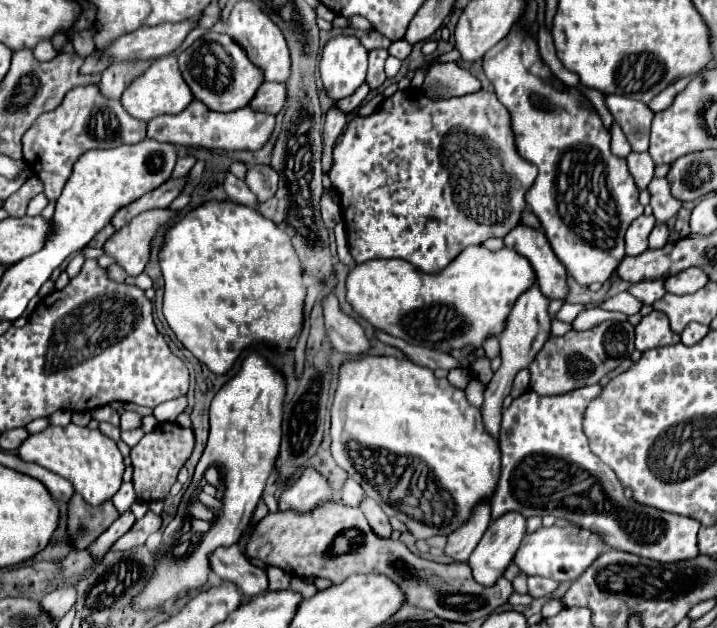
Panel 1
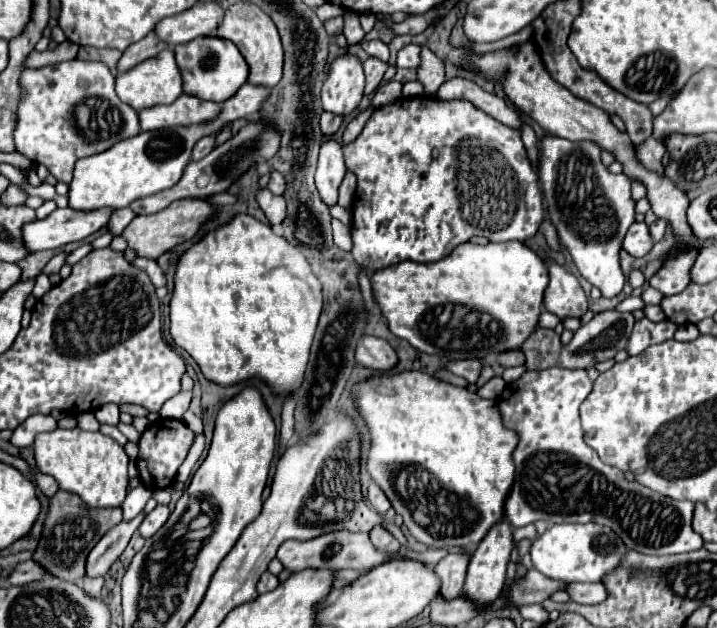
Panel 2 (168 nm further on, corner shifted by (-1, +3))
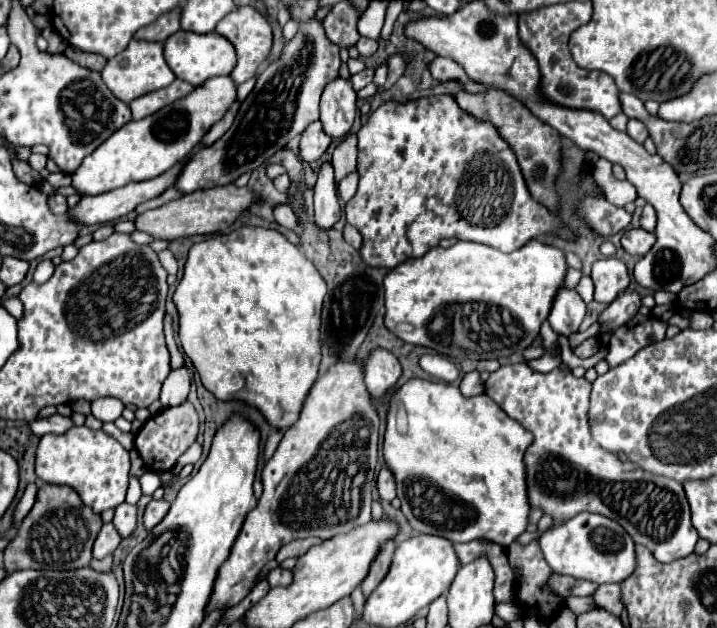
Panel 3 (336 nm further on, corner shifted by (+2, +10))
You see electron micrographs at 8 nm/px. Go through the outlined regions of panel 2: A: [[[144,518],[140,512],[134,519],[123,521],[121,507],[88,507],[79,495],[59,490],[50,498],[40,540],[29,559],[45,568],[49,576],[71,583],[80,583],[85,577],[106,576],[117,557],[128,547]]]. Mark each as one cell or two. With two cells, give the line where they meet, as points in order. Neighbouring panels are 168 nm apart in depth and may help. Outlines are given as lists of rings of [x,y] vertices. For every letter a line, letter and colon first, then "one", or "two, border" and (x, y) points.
A: two, border (122, 520), (112, 526), (89, 550), (85, 561), (85, 576)

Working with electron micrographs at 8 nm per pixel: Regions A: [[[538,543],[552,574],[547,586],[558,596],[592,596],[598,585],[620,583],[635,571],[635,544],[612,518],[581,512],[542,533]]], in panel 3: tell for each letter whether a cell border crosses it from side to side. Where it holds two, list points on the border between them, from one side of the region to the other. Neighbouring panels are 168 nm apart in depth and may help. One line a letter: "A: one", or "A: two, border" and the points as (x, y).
A: two, border (552, 573), (566, 574), (598, 584)

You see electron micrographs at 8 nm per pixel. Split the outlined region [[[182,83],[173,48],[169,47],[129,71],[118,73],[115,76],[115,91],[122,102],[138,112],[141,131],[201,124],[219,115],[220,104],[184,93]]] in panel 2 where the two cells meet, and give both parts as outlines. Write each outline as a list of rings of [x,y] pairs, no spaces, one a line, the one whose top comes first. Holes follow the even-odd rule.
[[[169,47],[157,53],[155,57],[145,59],[142,64],[134,66],[129,71],[118,73],[115,76],[115,91],[122,102],[141,112],[156,105],[173,104],[183,92],[182,83],[173,48]]]
[[[181,93],[173,104],[161,104],[138,112],[141,131],[155,131],[172,126],[188,126],[211,121],[221,112],[221,105]]]

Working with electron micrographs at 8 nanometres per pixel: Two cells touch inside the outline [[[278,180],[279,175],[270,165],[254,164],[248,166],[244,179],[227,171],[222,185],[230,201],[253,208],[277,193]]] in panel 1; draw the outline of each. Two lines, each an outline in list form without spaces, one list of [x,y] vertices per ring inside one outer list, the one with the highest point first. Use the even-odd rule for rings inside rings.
[[[254,164],[248,166],[245,185],[255,194],[258,204],[267,202],[277,193],[279,175],[270,165]]]
[[[227,171],[224,174],[224,182],[222,185],[230,201],[244,204],[244,206],[250,206],[251,208],[258,205],[255,194],[247,188],[244,179],[237,178],[237,176]]]

